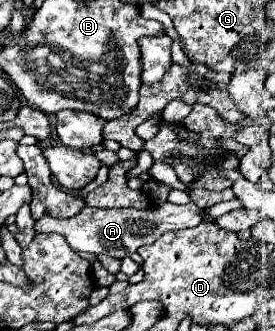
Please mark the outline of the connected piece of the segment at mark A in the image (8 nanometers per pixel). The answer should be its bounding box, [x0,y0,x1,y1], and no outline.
[36,202,202,258]

